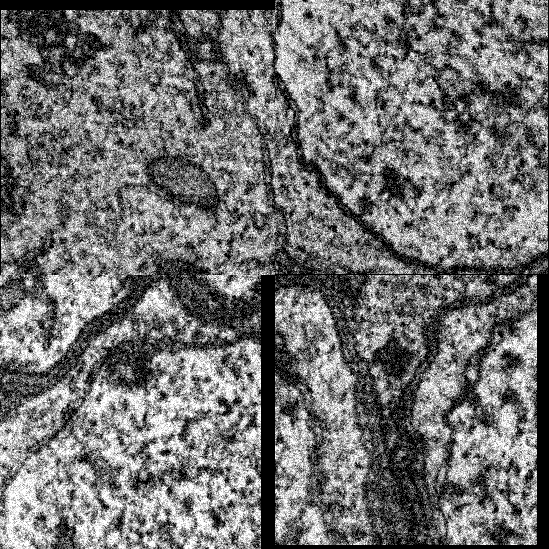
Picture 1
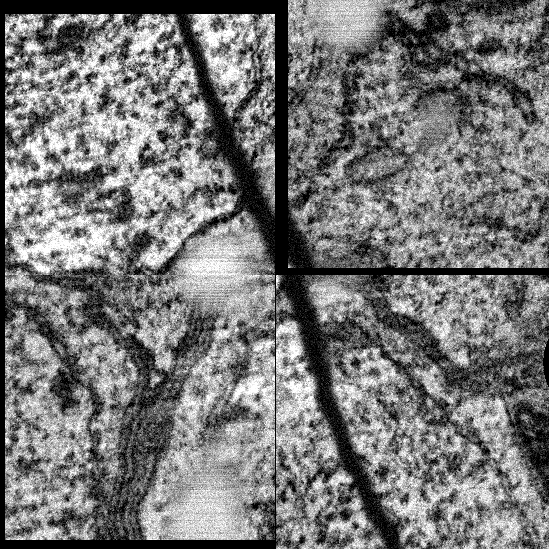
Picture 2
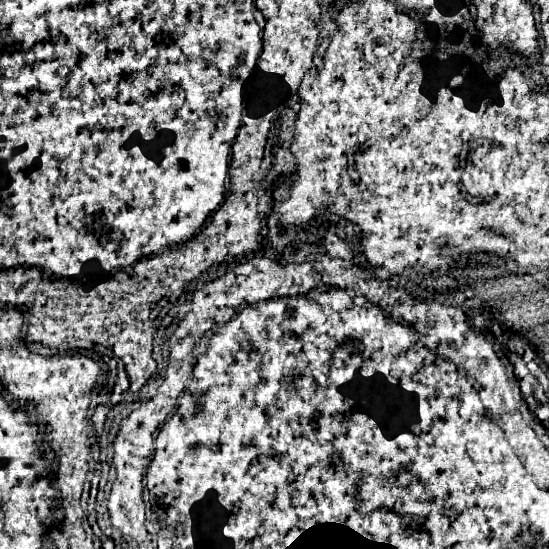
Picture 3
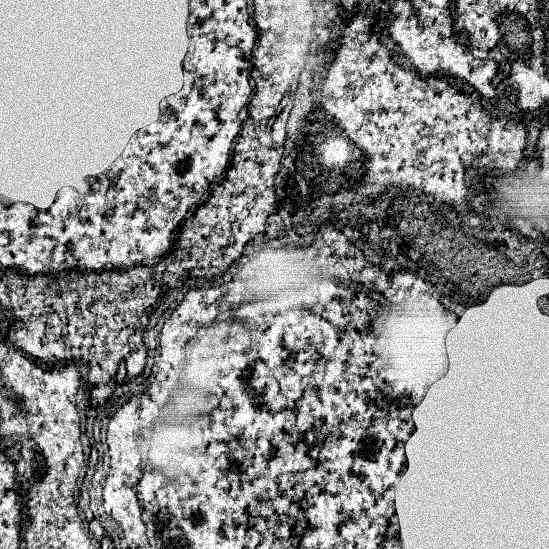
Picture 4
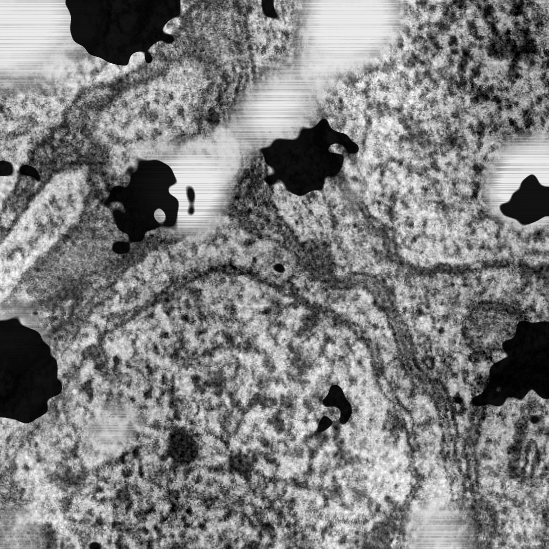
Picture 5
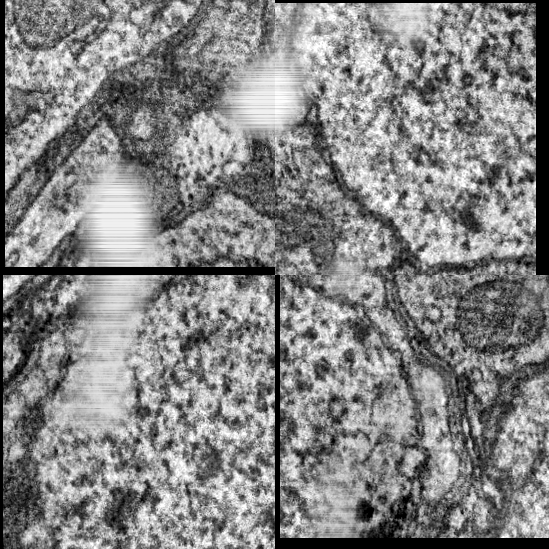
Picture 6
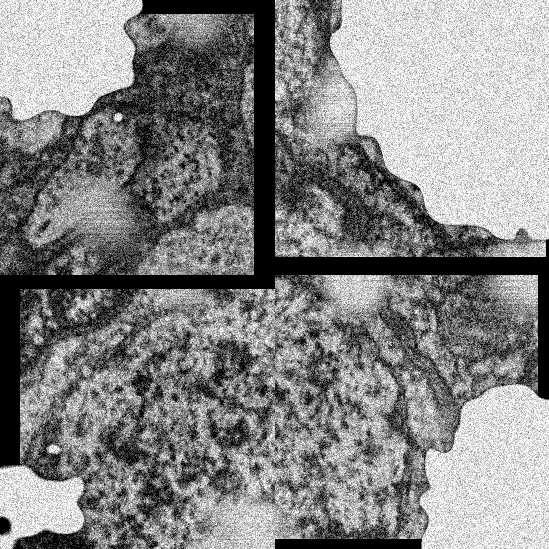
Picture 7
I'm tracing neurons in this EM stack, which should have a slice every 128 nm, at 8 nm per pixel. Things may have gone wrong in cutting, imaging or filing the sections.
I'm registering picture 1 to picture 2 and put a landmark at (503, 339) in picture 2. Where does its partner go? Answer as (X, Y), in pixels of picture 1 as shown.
(11, 329)

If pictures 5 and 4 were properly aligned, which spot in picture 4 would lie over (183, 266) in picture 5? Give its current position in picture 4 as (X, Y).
(365, 266)

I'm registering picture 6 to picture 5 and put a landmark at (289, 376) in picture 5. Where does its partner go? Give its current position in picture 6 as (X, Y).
(294, 364)

